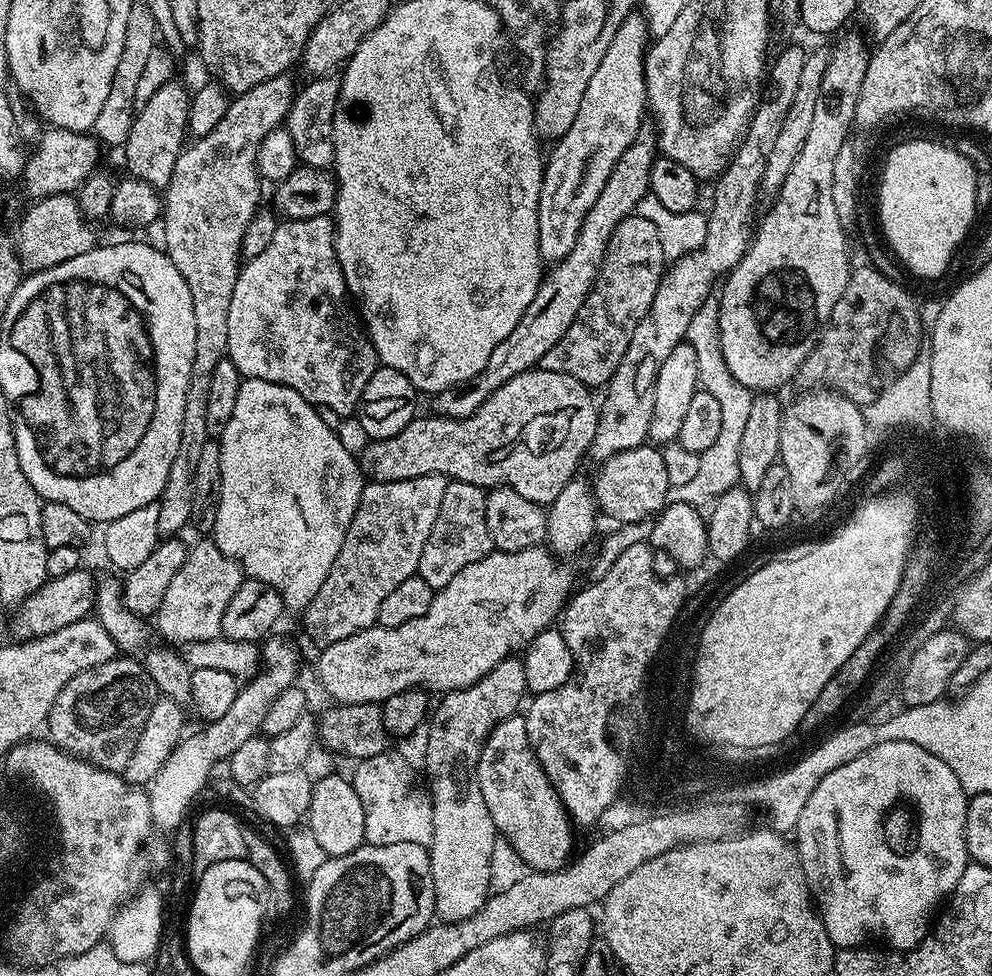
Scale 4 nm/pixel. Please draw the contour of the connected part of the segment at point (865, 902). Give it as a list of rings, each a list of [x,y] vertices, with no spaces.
[[[905,740],[882,742],[873,749],[866,750],[852,762],[847,762],[846,765],[830,772],[818,786],[815,786],[795,826],[794,847],[800,855],[800,865],[804,877],[808,879],[808,891],[812,893],[813,901],[820,913],[820,921],[826,926],[828,937],[832,939],[837,949],[859,948],[867,945],[871,941],[868,939],[873,936],[876,939],[873,941],[889,949],[909,953],[926,939],[938,909],[951,897],[952,891],[958,886],[962,874],[970,863],[966,846],[966,810],[969,799],[969,793],[964,791],[962,782],[958,782],[954,770],[950,770],[950,766],[942,762],[942,758],[930,754],[930,750],[922,750],[922,746],[914,746],[914,742]]]

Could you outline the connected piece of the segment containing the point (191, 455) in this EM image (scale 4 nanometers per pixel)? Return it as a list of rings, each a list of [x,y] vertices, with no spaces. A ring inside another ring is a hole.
[[[288,74],[275,76],[229,99],[222,122],[210,134],[193,139],[181,152],[178,162],[174,162],[174,174],[170,174],[170,182],[162,192],[162,248],[170,262],[178,266],[178,274],[186,278],[190,298],[194,298],[194,366],[190,366],[190,386],[186,386],[182,438],[158,501],[158,526],[164,534],[179,533],[176,531],[187,529],[191,521],[194,470],[202,446],[210,439],[206,426],[210,382],[218,362],[228,354],[226,321],[230,315],[230,298],[234,298],[234,282],[242,267],[242,234],[246,234],[250,218],[261,207],[262,177],[256,171],[256,151],[266,134],[287,121],[292,99],[298,91],[290,77]]]

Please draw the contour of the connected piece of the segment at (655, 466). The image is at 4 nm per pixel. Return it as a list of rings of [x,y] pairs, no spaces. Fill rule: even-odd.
[[[645,446],[622,450],[603,465],[600,477],[594,480],[599,511],[613,516],[613,521],[629,524],[655,517],[668,504],[669,483],[664,453],[659,447]]]

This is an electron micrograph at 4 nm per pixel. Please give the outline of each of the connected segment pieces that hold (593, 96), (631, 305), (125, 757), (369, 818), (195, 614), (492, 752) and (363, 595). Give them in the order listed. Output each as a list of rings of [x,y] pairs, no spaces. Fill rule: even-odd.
[[[633,14],[618,26],[618,34],[614,34],[614,42],[606,46],[606,55],[602,58],[598,70],[594,70],[594,78],[586,86],[586,94],[582,94],[582,106],[578,106],[578,115],[570,130],[551,145],[552,153],[547,153],[542,178],[542,190],[538,198],[538,246],[540,258],[544,262],[555,262],[566,258],[570,250],[574,250],[574,242],[578,242],[578,234],[582,230],[582,222],[586,214],[590,214],[590,206],[598,202],[598,194],[602,194],[602,186],[610,178],[614,166],[626,154],[626,150],[642,131],[640,124],[646,120],[646,82],[644,81],[644,57],[650,47],[650,33],[643,15]]]
[[[635,214],[618,222],[618,226],[610,234],[610,242],[604,251],[600,273],[596,275],[590,294],[582,302],[582,310],[578,310],[574,322],[570,322],[570,330],[566,330],[566,334],[554,346],[554,350],[549,350],[543,356],[539,367],[558,374],[570,374],[570,378],[578,378],[578,382],[589,386],[607,385],[614,370],[618,370],[618,362],[622,362],[622,354],[626,354],[626,346],[630,346],[630,334],[634,334],[638,322],[646,318],[654,302],[654,294],[658,294],[658,286],[665,271],[664,240],[658,234],[654,222],[646,222],[646,218]]]
[[[117,658],[102,662],[90,670],[82,670],[77,676],[70,678],[66,686],[62,686],[46,721],[47,739],[72,756],[78,756],[81,760],[91,760],[107,772],[122,774],[126,766],[130,766],[130,754],[134,754],[136,739],[146,718],[150,718],[150,706],[154,706],[156,699],[156,683],[139,659]]]
[[[389,748],[373,758],[359,761],[353,768],[354,774],[350,779],[366,816],[365,843],[394,845],[397,842],[414,842],[415,845],[428,847],[434,832],[431,797],[427,791],[414,788],[407,758]]]
[[[200,538],[200,541],[189,547],[186,562],[182,562],[178,574],[174,574],[162,606],[154,613],[154,628],[165,636],[171,645],[183,646],[195,640],[214,638],[222,633],[222,614],[234,594],[245,582],[244,569],[239,561],[230,558],[216,545],[211,538]]]
[[[517,714],[506,718],[484,739],[482,754],[474,771],[478,786],[482,790],[482,799],[486,802],[486,810],[490,810],[490,818],[494,818],[497,833],[506,839],[511,851],[520,856],[525,866],[534,872],[553,872],[565,867],[573,859],[573,821],[564,808],[555,785],[544,772],[544,767],[540,765],[539,758],[530,746],[530,734],[526,734],[523,715]]]
[[[426,474],[398,482],[365,483],[350,530],[346,530],[346,542],[342,542],[326,582],[318,586],[318,594],[302,613],[304,628],[314,643],[327,646],[342,642],[350,634],[373,627],[382,601],[406,578],[419,573],[422,546],[438,522],[448,482],[447,476]]]

